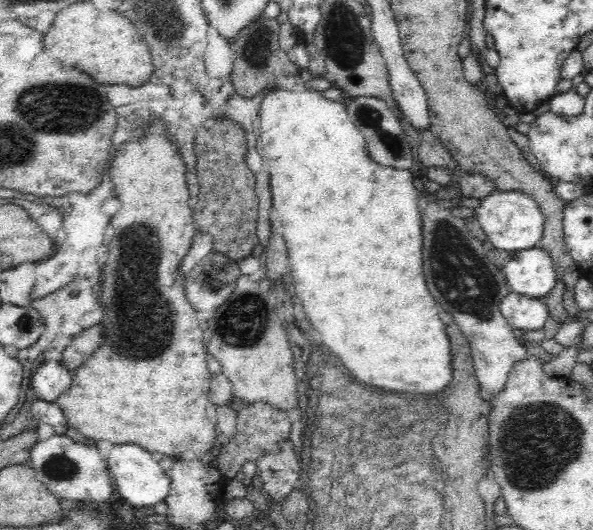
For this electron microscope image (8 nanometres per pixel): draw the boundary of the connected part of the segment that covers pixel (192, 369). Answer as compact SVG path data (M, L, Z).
M153 119L145 129L143 135L139 139L127 141L123 143L119 149L112 153L110 179L114 183L115 191L119 195L121 201L121 211L115 213L113 219L110 221L111 227L115 228L115 241L109 245L109 261L105 264L103 269L101 303L105 306L104 318L100 322L104 333L104 342L92 356L89 356L77 371L73 372L72 382L69 389L66 389L56 399L56 404L61 408L65 421L68 427L77 429L81 435L88 440L111 441L113 445L135 443L140 445L145 451L155 455L156 457L173 456L179 457L183 451L191 449L197 455L204 456L206 452L216 450L215 447L215 434L218 432L216 425L218 422L216 405L209 401L209 387L212 381L212 374L206 363L207 353L205 349L205 327L197 320L193 307L186 299L183 283L184 277L178 271L179 265L183 257L189 252L192 245L193 237L197 233L197 227L194 223L192 216L192 208L189 207L189 190L187 182L185 181L185 173L187 171L185 160L179 153L179 148L168 138L166 127L162 119Z

